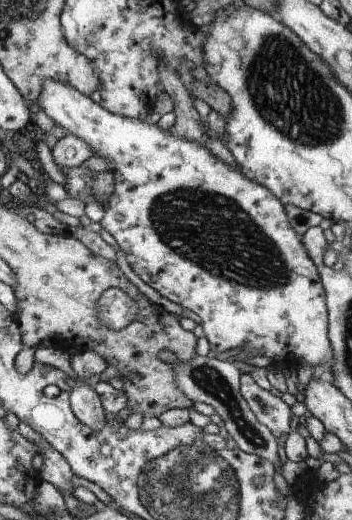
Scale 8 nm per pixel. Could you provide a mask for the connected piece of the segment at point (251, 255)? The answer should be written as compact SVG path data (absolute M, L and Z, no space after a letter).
M44 79L41 86L39 97L37 98L37 109L42 109L46 116L56 123L56 126L62 130L68 130L72 136L84 139L89 147L94 151L95 156L108 158L110 166L106 171L114 172L115 189L109 198L108 210L105 211L103 217L97 223L97 228L108 231L119 244L119 248L126 254L126 258L132 267L132 270L140 276L148 286L152 286L162 296L171 300L172 303L178 303L188 310L192 310L194 314L200 316L203 332L208 339L212 351L226 352L226 350L234 350L234 348L245 348L243 351L258 350L258 355L264 355L272 358L279 368L285 367L285 358L295 358L300 364L300 360L304 360L312 366L317 364L326 364L329 367L326 377L333 376L333 348L331 347L328 336L328 317L327 306L325 303L325 290L323 284L316 271L316 266L308 256L306 248L304 248L301 238L292 230L288 217L285 213L285 205L266 187L251 181L244 176L242 172L235 170L229 164L224 163L222 159L213 155L209 149L200 146L192 141L184 138L175 137L169 130L162 132L157 124L151 125L147 121L136 121L128 117L121 117L108 112L100 103L95 103L74 88L70 83L61 80Z

